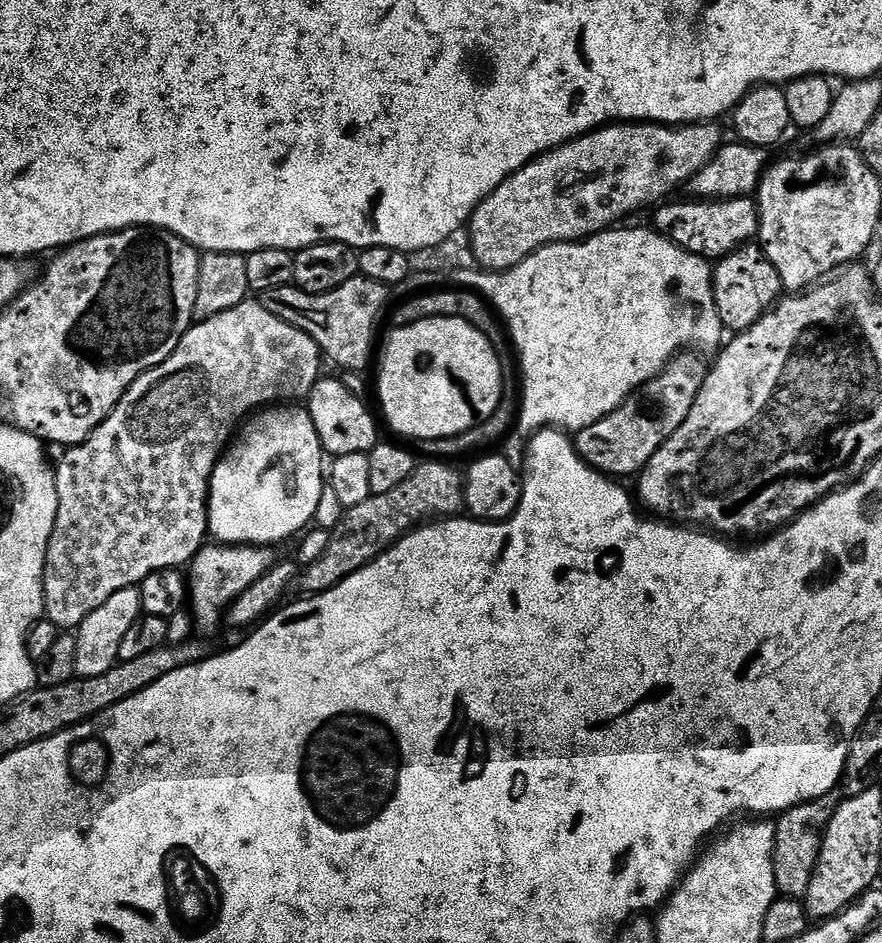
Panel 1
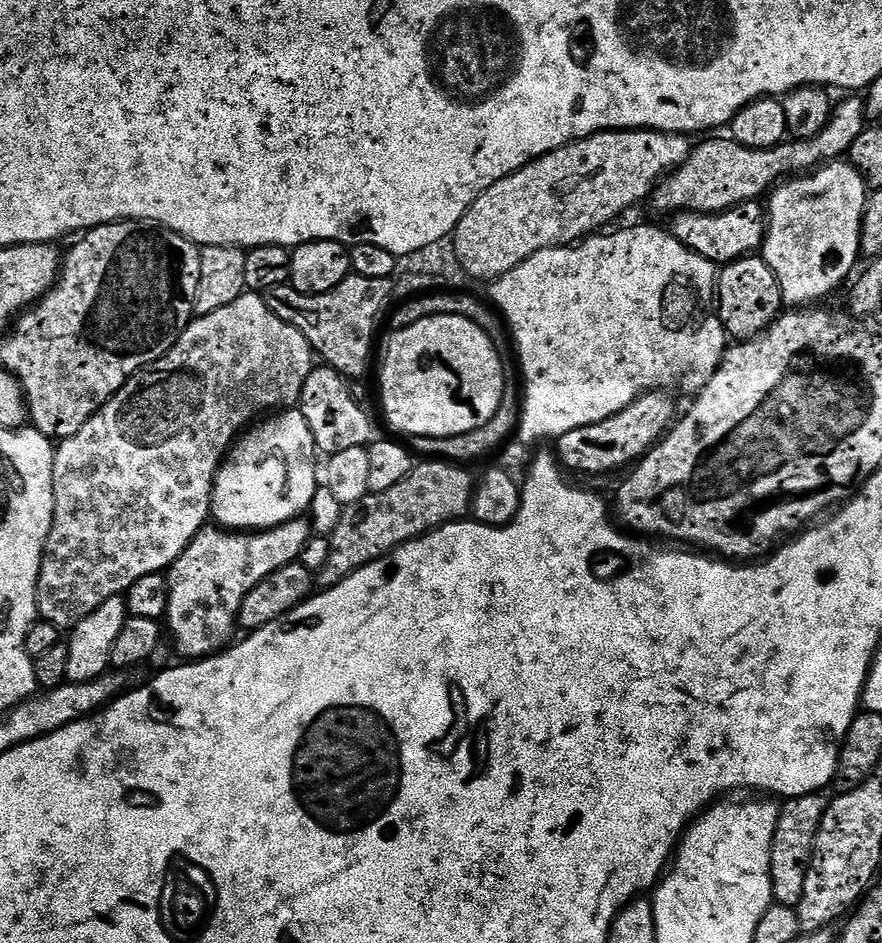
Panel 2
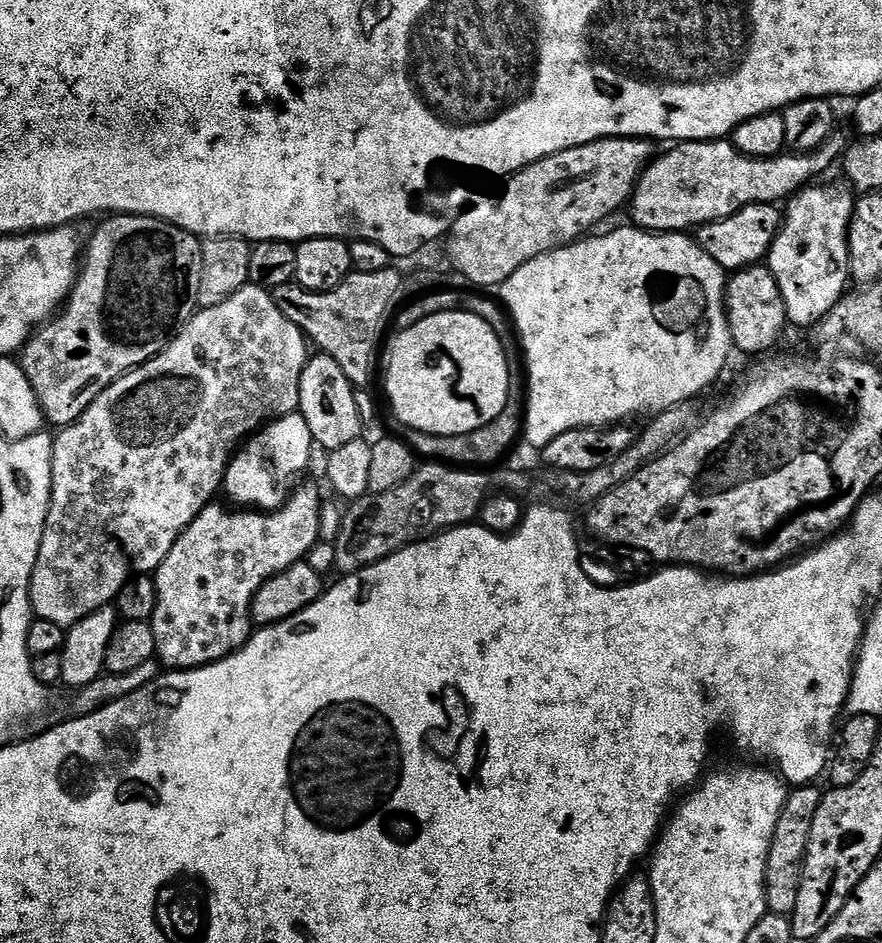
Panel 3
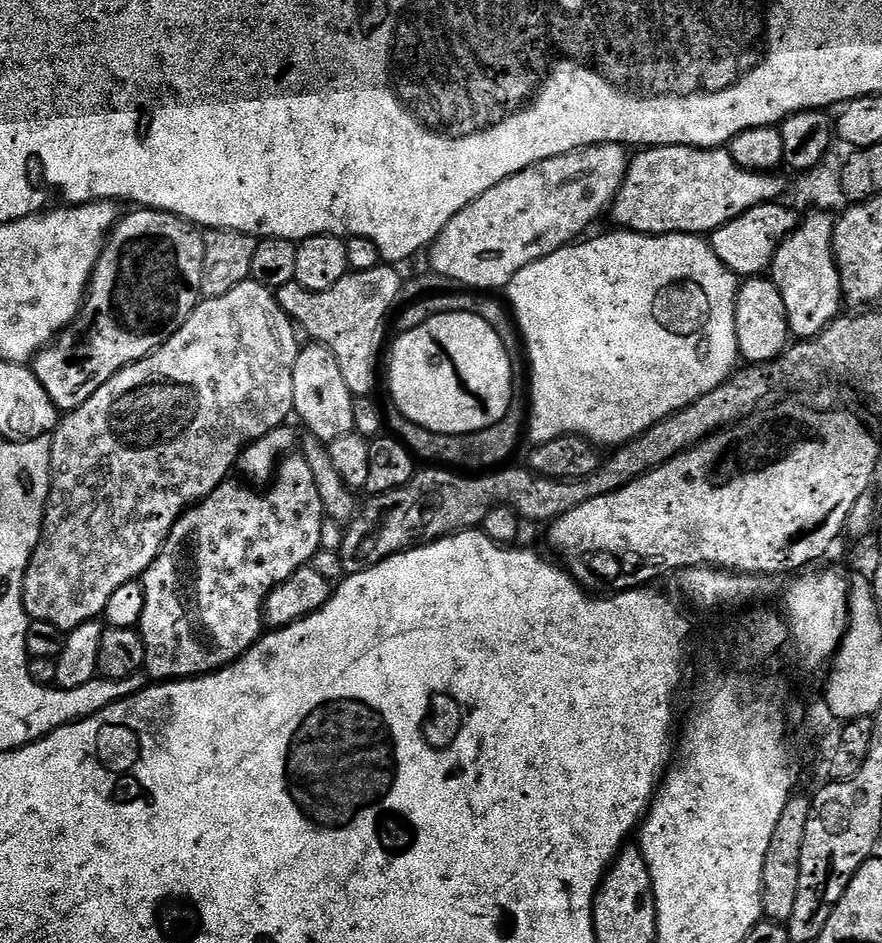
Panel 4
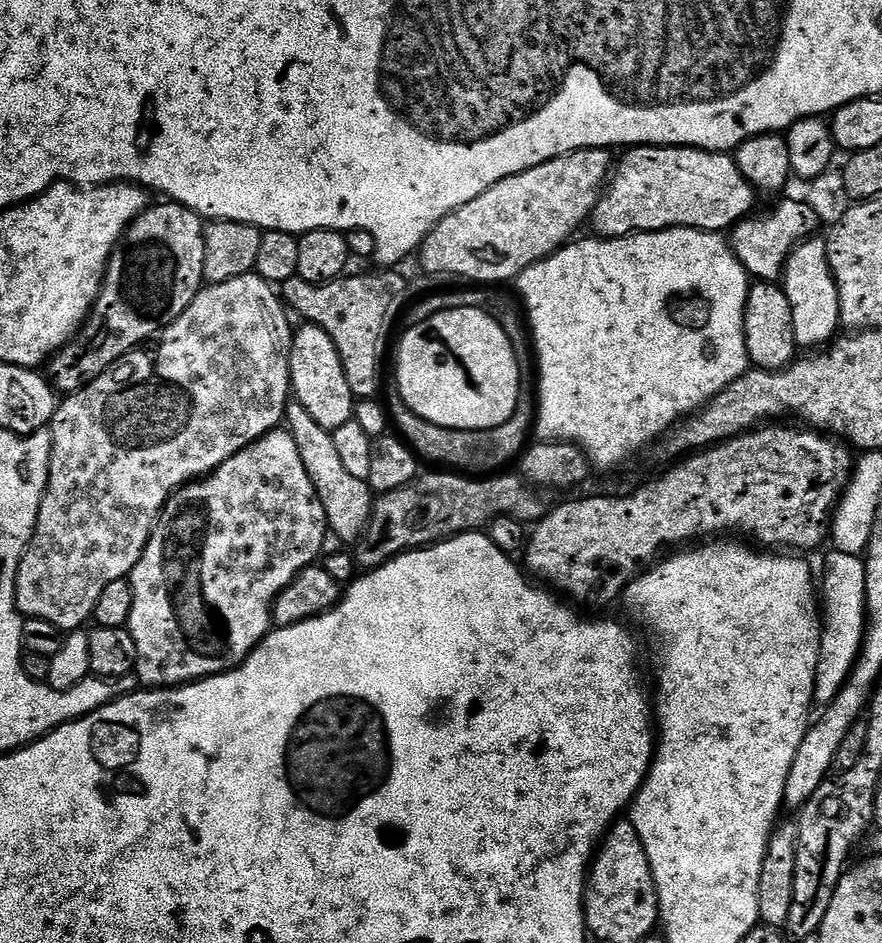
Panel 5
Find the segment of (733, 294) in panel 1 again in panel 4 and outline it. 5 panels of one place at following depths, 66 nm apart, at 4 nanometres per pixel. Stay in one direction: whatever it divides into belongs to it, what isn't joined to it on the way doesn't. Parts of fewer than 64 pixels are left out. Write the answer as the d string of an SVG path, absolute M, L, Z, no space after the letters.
M767 275L745 279L737 287L734 322L741 361L748 364L771 364L790 347L786 302L782 302L778 286Z

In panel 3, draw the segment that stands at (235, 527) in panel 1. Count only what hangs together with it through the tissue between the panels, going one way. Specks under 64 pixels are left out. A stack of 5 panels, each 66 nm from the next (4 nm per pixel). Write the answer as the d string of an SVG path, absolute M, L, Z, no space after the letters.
M299 411L265 424L229 460L228 469L224 471L223 495L228 495L233 505L244 510L282 507L297 487L299 476L307 470L312 448L310 426L306 426L306 418Z

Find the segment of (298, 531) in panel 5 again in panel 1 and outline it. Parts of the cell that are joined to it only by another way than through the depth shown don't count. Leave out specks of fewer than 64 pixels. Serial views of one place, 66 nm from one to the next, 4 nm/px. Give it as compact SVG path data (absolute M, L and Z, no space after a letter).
M219 542L205 543L204 547L196 557L190 561L190 567L186 572L186 596L190 601L190 612L192 608L192 620L196 623L197 633L212 634L219 624L223 625L226 620L228 607L246 590L246 586L254 586L262 574L266 574L273 564L277 563L273 549L268 546L237 546L234 544L221 544Z

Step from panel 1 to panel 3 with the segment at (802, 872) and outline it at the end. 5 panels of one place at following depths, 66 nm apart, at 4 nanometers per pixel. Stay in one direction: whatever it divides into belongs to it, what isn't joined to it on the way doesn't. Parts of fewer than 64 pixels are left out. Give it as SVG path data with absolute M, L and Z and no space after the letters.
M815 783L793 787L782 806L782 814L778 814L778 826L774 826L774 838L770 842L764 879L767 911L773 916L791 917L794 906L798 903L804 855L806 846L810 842L810 826L814 826L814 814L818 814L818 806L824 797L824 792L816 787Z

